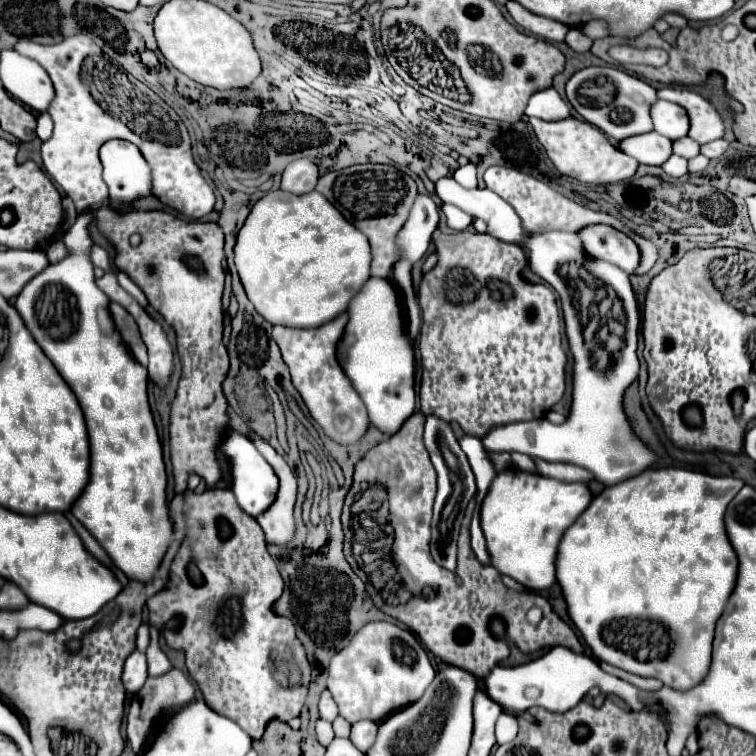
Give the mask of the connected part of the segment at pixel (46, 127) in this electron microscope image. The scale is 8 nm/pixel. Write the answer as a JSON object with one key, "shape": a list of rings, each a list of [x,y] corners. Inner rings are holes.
{"shape":[[[48,112],[40,114],[38,116],[38,128],[36,128],[36,134],[40,140],[48,140],[52,136],[52,118]]]}

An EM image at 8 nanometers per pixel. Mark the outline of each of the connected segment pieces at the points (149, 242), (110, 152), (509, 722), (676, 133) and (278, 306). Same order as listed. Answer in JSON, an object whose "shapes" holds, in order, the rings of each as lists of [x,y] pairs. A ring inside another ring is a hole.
{"shapes":[[[[100,208],[94,212],[98,218],[100,230],[114,242],[118,256],[114,258],[114,266],[126,272],[146,294],[152,308],[156,308],[164,320],[176,332],[178,356],[182,362],[182,376],[176,390],[176,398],[172,402],[170,414],[170,454],[174,458],[174,478],[176,492],[186,492],[188,474],[198,474],[206,480],[206,486],[212,488],[222,478],[222,466],[218,460],[218,446],[230,428],[228,416],[228,400],[222,390],[222,382],[226,380],[230,360],[226,346],[222,344],[222,292],[224,292],[224,232],[214,222],[184,222],[170,212],[128,212],[116,214],[112,208]],[[140,234],[140,246],[130,244],[130,236]]],[[[108,140],[102,148],[100,148],[100,160],[104,166],[104,182],[110,188],[110,200],[112,202],[134,202],[138,198],[146,198],[152,196],[152,174],[150,174],[150,166],[144,160],[142,152],[126,142],[126,140]]],[[[503,712],[499,716],[495,725],[497,744],[502,745],[515,738],[517,736],[518,729],[517,718],[512,714]]],[[[658,100],[650,114],[654,120],[654,130],[662,132],[670,140],[684,138],[690,130],[690,118],[686,110],[674,102]]],[[[276,190],[268,192],[252,206],[252,212],[238,234],[234,262],[248,298],[268,322],[282,326],[314,328],[346,312],[350,300],[370,278],[372,254],[366,234],[354,228],[354,224],[350,224],[338,212],[338,208],[334,208],[334,204],[326,200],[326,196],[316,190],[302,196]]]]}

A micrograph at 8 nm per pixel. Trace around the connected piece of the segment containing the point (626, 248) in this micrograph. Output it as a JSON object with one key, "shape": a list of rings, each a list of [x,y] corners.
{"shape":[[[590,226],[578,232],[586,244],[586,252],[594,258],[608,260],[628,274],[636,274],[640,266],[640,250],[636,242],[612,226]]]}

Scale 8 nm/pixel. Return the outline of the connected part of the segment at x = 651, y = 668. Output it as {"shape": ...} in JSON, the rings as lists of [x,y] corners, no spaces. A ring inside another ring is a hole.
{"shape":[[[658,468],[658,470],[644,470],[642,474],[628,478],[616,486],[606,488],[602,494],[598,494],[590,508],[582,512],[582,516],[566,530],[566,536],[562,538],[562,544],[558,548],[558,582],[562,586],[564,598],[568,602],[568,612],[572,622],[582,632],[584,640],[592,648],[594,656],[598,660],[604,660],[612,666],[618,666],[626,672],[644,676],[644,678],[658,678],[664,686],[670,686],[674,690],[690,690],[696,684],[700,684],[712,662],[712,640],[714,640],[714,628],[718,618],[724,612],[724,606],[736,586],[738,576],[738,558],[736,552],[728,540],[726,526],[724,526],[724,514],[732,498],[738,494],[738,490],[744,486],[738,478],[724,478],[724,476],[712,476],[706,472],[686,470],[686,468]]]}

